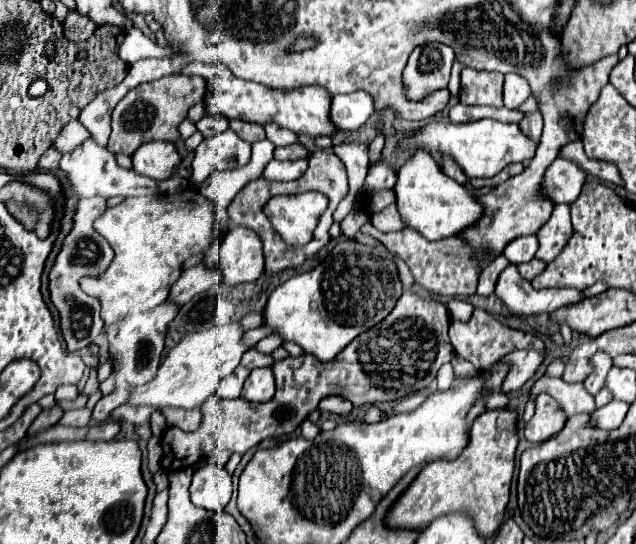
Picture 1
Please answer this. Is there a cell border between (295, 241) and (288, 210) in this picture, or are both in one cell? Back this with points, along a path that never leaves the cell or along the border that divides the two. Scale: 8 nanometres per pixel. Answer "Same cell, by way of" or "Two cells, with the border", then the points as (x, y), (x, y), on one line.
Same cell, by way of (297, 227)

